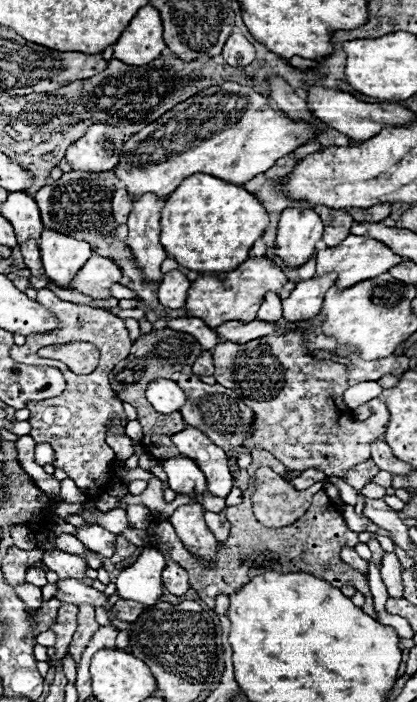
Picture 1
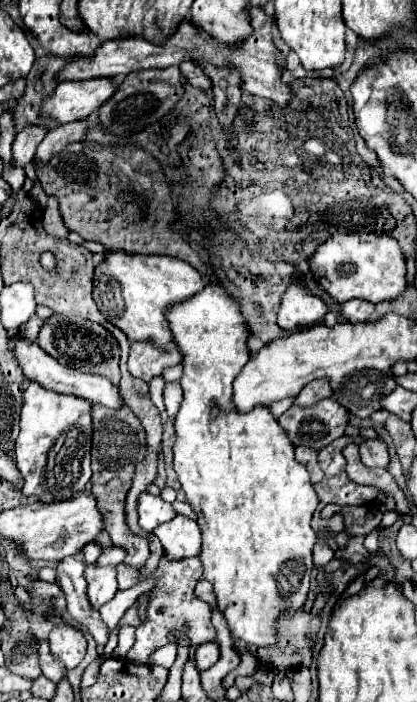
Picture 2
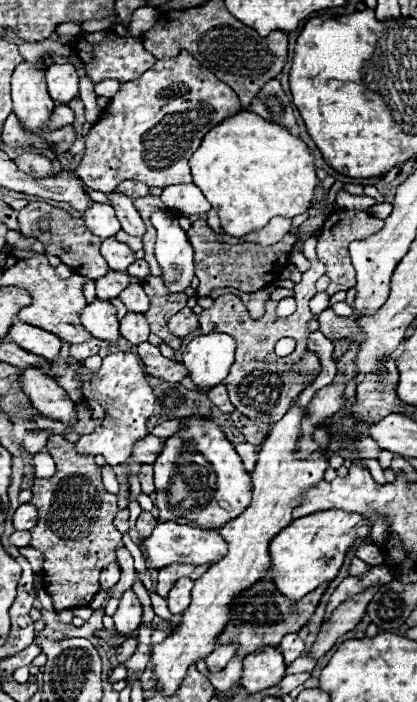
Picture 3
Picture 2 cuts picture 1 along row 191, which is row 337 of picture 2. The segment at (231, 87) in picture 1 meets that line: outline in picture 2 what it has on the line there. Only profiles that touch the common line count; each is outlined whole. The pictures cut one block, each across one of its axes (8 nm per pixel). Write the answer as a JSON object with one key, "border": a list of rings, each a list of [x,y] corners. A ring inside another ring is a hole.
{"border":[[[108,250],[94,274],[94,302],[110,324],[120,328],[132,342],[150,342],[160,350],[174,348],[174,336],[166,322],[166,310],[176,306],[210,282],[188,262],[172,256],[144,256]]]}

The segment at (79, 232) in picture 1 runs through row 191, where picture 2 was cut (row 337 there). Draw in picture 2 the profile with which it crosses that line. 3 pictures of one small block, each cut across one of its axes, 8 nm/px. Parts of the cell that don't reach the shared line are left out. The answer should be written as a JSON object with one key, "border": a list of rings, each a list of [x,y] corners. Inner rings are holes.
{"border":[[[54,314],[46,320],[46,324],[42,326],[40,334],[38,334],[38,346],[42,346],[42,350],[46,350],[50,356],[58,358],[60,364],[64,366],[72,366],[76,370],[82,370],[86,374],[98,374],[108,378],[114,386],[120,386],[120,368],[118,368],[118,360],[120,360],[120,346],[116,342],[116,338],[112,336],[110,330],[106,330],[104,326],[90,322],[86,318],[80,316],[62,316],[62,314]]]}

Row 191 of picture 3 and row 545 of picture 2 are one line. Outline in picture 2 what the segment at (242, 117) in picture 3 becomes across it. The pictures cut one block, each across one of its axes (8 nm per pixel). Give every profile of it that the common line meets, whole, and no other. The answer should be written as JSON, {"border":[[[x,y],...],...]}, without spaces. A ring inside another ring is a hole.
{"border":[[[216,284],[208,286],[188,302],[172,306],[166,312],[166,318],[178,348],[184,352],[184,374],[180,378],[184,402],[174,418],[174,470],[202,530],[202,578],[212,584],[216,608],[224,614],[232,638],[264,648],[274,646],[274,642],[278,642],[278,622],[284,612],[300,610],[302,602],[306,602],[314,568],[312,546],[316,544],[316,532],[310,528],[310,518],[318,506],[318,498],[308,470],[294,460],[294,448],[270,410],[258,406],[248,414],[238,414],[230,402],[232,380],[248,362],[248,332],[240,308],[224,288]],[[212,404],[218,404],[222,410],[216,420],[210,418]]]}

